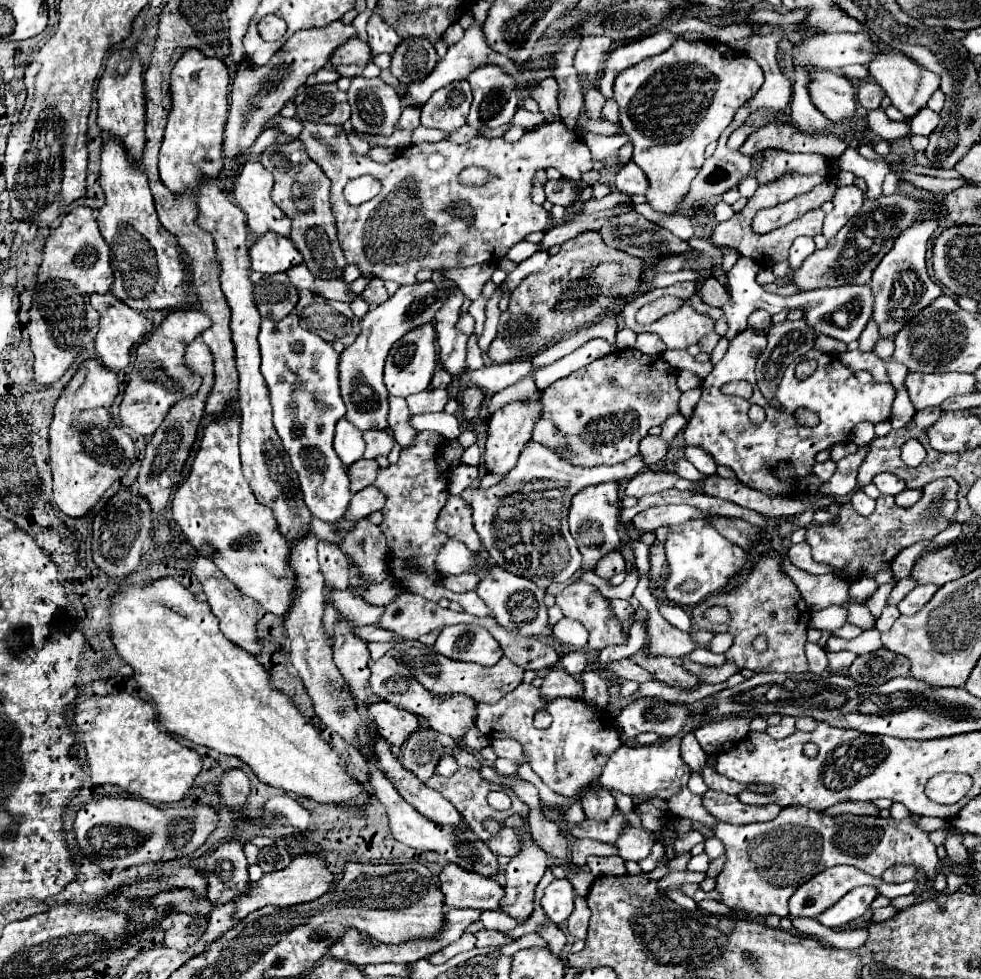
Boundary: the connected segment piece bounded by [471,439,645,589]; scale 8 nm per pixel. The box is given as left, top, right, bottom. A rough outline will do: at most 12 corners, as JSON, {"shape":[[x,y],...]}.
{"shape":[[527,441],[471,497],[495,565],[541,589],[581,567],[567,513],[587,485],[629,481],[637,453],[575,467]]}

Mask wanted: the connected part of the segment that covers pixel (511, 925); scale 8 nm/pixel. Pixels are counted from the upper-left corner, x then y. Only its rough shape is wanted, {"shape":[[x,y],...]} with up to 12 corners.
{"shape":[[483,911],[485,929],[509,933],[519,925],[503,911]]}

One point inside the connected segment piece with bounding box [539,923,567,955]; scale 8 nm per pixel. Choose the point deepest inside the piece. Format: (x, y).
(553, 935)

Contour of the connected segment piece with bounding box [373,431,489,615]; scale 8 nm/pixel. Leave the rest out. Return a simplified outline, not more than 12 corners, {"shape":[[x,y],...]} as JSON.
{"shape":[[419,431],[379,467],[389,571],[409,593],[487,615],[477,593],[439,583],[449,497],[437,465],[447,439]]}

